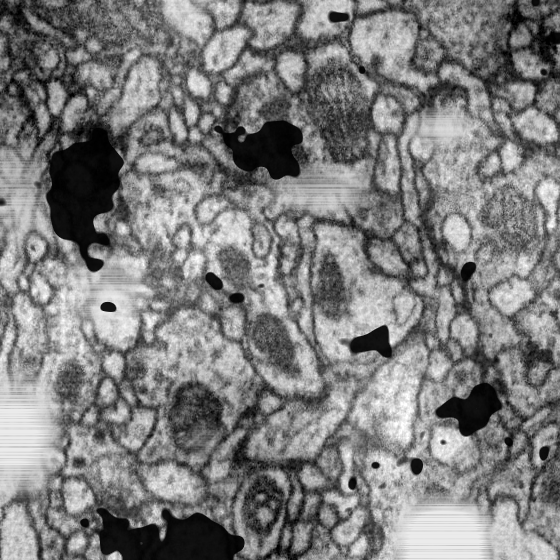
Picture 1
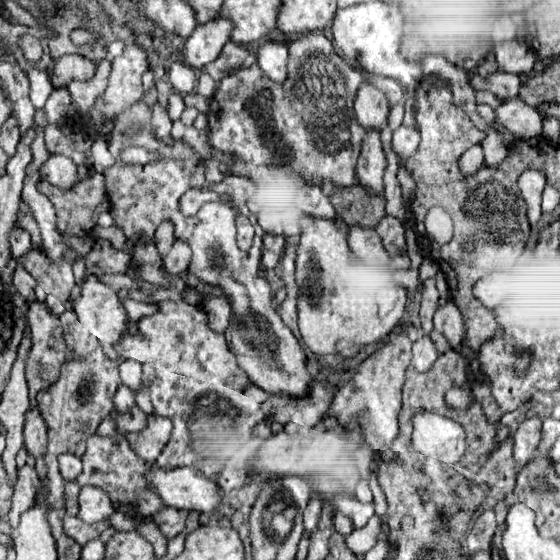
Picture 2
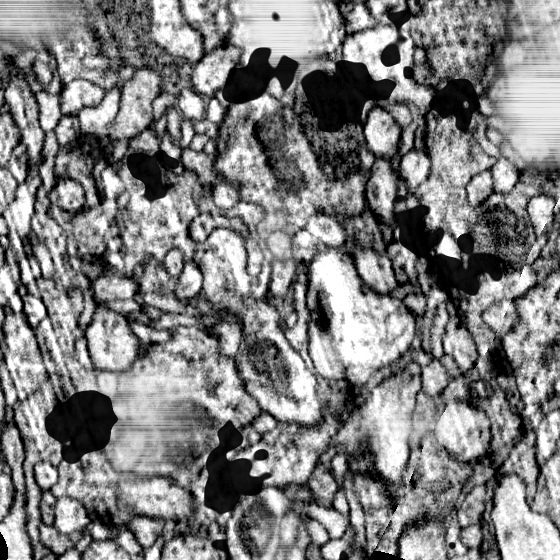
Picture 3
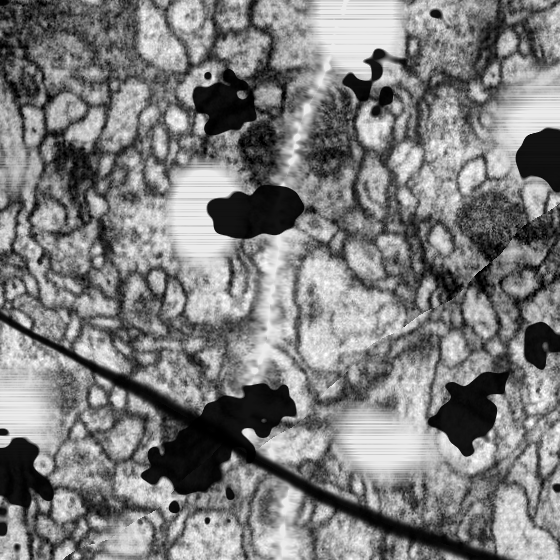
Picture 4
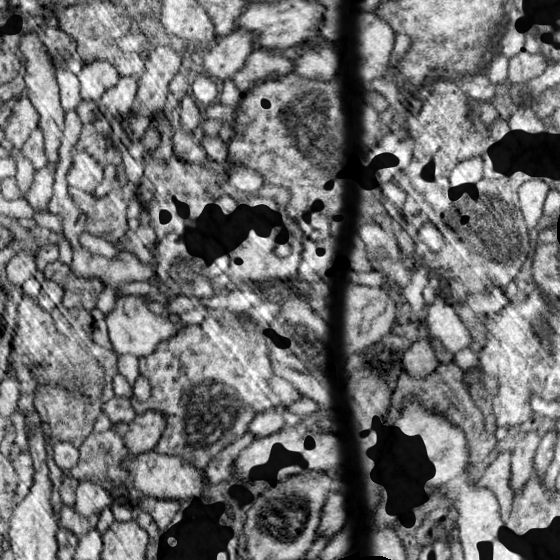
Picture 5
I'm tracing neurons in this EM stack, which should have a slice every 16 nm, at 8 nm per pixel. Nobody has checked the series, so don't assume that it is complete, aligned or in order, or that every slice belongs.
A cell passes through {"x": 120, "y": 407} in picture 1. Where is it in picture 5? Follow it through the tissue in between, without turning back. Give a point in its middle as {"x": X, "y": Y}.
{"x": 120, "y": 410}

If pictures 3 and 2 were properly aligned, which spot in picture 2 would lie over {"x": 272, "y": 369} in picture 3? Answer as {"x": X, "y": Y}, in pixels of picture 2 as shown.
{"x": 262, "y": 344}

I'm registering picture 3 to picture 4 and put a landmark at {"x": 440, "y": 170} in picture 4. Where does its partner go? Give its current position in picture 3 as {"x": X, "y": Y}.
{"x": 447, "y": 182}

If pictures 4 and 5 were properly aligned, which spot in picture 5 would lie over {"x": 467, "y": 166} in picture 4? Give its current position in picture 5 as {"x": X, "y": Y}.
{"x": 463, "y": 163}

